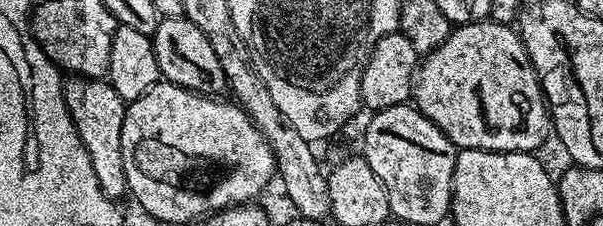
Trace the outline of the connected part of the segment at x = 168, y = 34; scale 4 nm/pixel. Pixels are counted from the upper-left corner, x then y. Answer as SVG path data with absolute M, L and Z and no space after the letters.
M184 16L162 18L152 35L152 41L156 52L156 64L165 81L192 90L196 94L222 96L227 93L224 68L220 68L220 60L212 49L208 36L204 36L204 32L200 32L200 28L192 24L192 20Z

